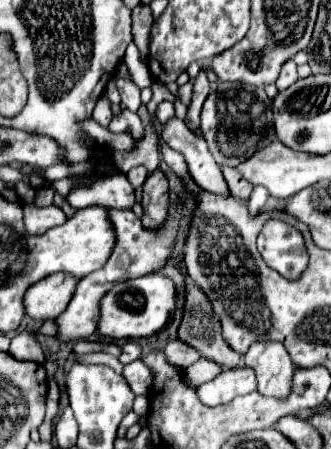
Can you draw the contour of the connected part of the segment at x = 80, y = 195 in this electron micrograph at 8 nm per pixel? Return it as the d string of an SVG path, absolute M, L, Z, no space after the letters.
M118 172L112 176L102 176L92 186L78 186L68 196L70 204L76 208L106 206L116 210L130 210L134 206L134 188L128 178Z

